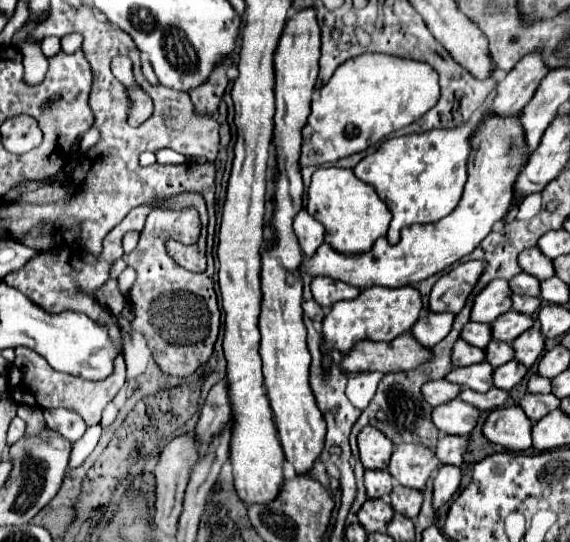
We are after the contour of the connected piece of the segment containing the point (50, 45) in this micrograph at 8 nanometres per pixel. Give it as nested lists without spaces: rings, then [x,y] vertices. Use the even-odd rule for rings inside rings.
[[[49,36],[49,38],[43,38],[43,40],[41,40],[41,52],[43,52],[47,58],[55,56],[59,50],[61,50],[61,46],[59,46],[59,38]]]

